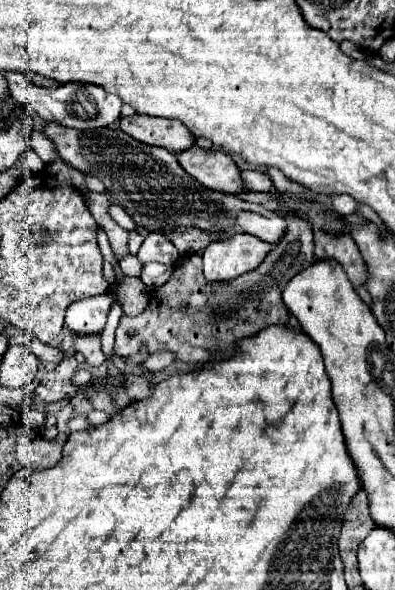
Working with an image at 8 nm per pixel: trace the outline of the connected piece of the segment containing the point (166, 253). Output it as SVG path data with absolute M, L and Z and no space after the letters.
M151 232L151 234L145 238L145 242L143 242L143 246L141 246L137 258L139 258L143 264L147 264L147 262L175 264L175 262L179 260L179 252L177 252L177 248L165 238L165 234L161 234L161 232Z

